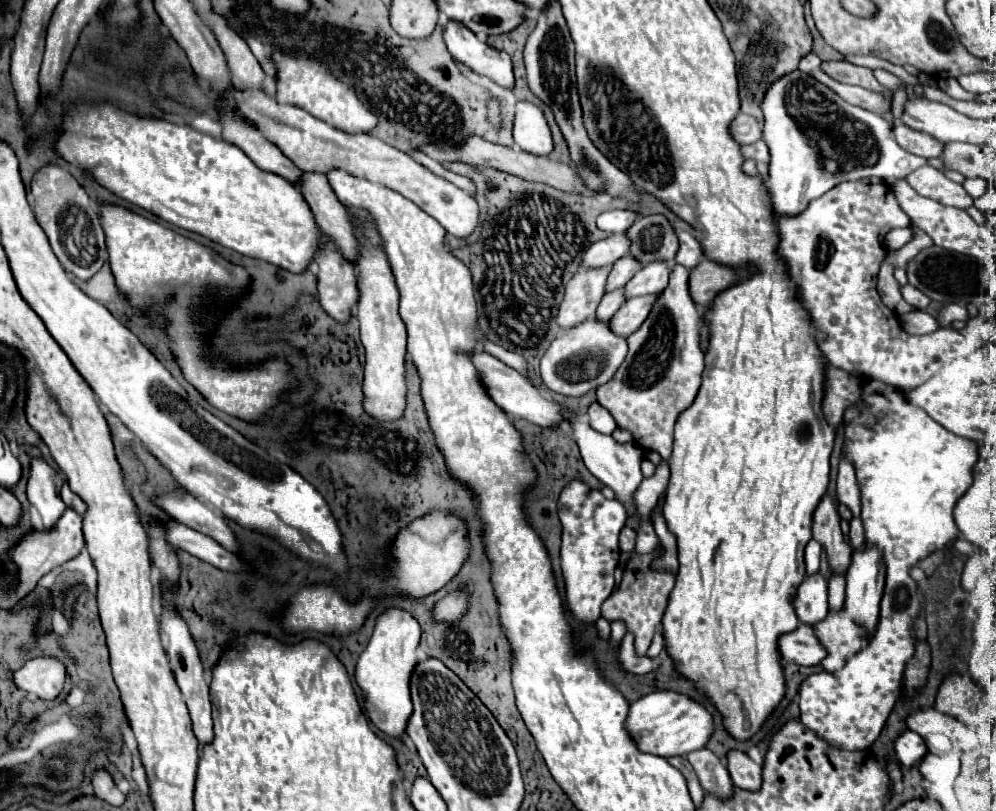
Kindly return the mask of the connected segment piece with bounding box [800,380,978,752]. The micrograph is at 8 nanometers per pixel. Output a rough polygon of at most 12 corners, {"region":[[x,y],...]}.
{"region":[[860,382],[844,422],[880,622],[800,720],[874,744],[914,654],[910,568],[958,538],[978,448],[906,390]]}

